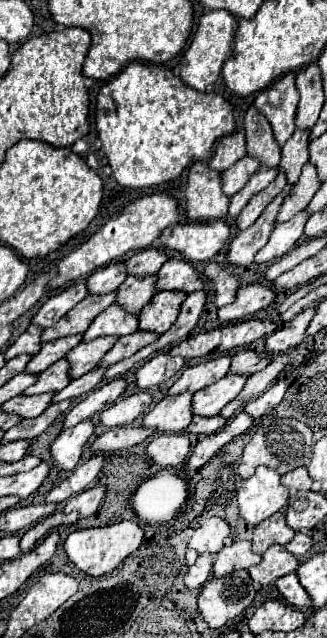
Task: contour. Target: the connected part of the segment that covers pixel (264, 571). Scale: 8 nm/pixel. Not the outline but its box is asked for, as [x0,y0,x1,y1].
[248,546,298,584]

